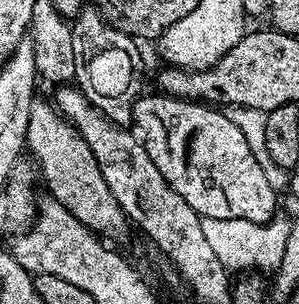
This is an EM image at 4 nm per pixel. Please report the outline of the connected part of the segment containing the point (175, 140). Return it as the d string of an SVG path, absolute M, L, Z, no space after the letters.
M145 93L138 98L133 107L133 123L143 136L154 172L165 179L171 189L175 189L177 199L185 202L195 214L201 215L202 220L246 219L252 223L268 223L274 218L276 211L273 210L277 207L279 192L267 181L263 166L259 165L243 133L239 131L238 125L229 119L228 114L201 101L175 99L164 93L156 94Z

